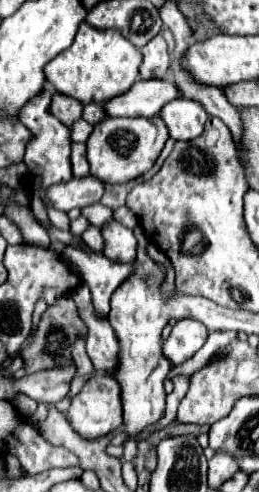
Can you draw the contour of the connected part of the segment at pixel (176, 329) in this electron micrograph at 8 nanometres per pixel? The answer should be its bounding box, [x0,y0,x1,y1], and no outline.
[163,318,209,366]

